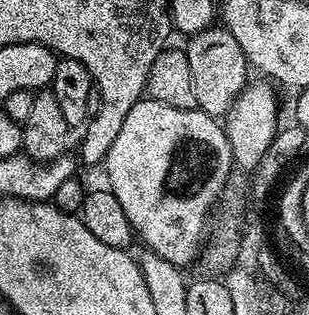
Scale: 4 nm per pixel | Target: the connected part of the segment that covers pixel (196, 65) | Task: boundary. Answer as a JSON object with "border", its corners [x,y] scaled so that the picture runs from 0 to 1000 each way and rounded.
{"border":[[[728,86],[657,92],[647,105],[615,108],[599,165],[612,187],[612,229],[625,238],[625,302],[631,330],[657,356],[699,378],[731,375],[761,340],[773,295],[806,267],[806,210],[780,137]]]}

